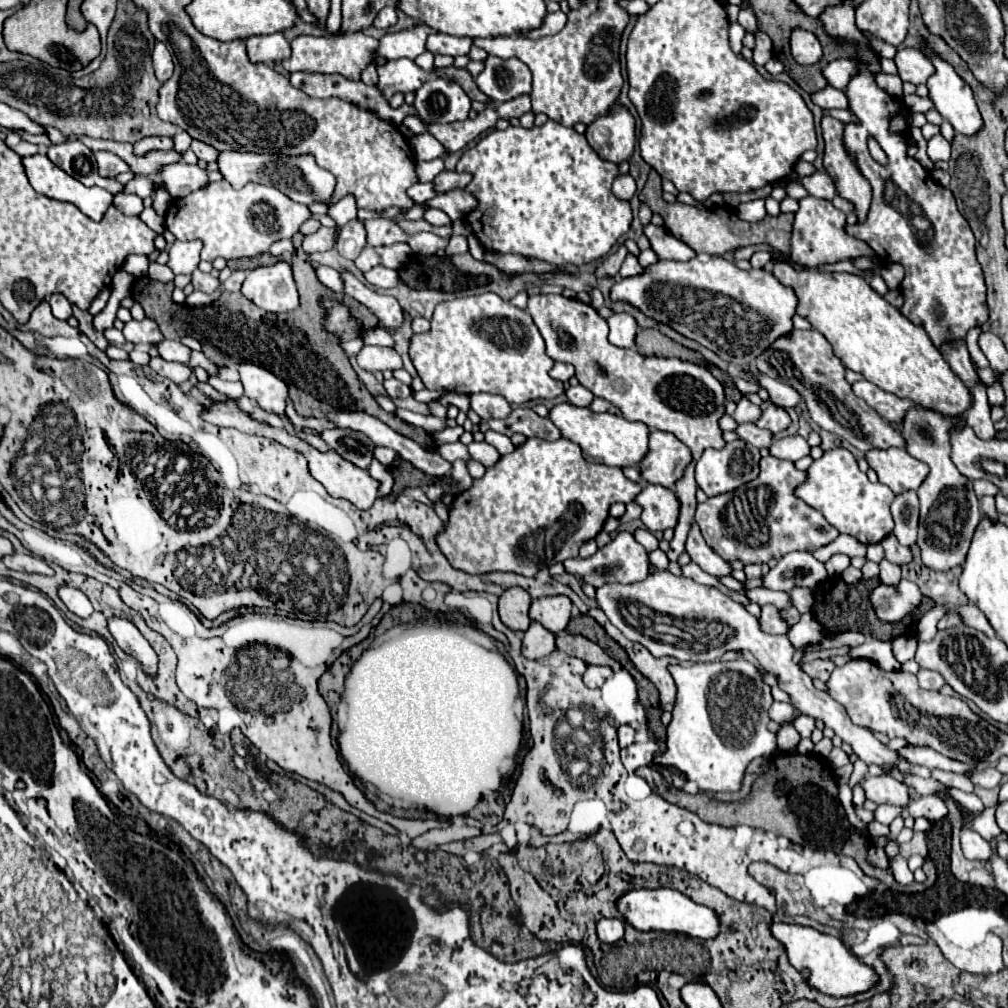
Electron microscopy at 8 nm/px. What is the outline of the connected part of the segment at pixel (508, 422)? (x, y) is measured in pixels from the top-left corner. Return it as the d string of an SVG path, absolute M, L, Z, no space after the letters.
M515 408L511 416L505 420L485 420L481 424L481 432L487 430L495 430L505 436L513 436L519 432L527 438L543 438L543 440L557 440L561 436L559 428L549 418L537 416L531 408Z

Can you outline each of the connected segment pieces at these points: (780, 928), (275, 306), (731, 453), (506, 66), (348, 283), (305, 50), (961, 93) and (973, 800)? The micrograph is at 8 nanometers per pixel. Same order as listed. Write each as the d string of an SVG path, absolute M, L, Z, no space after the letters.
M773 924L771 926L773 936L787 948L787 956L789 962L797 968L797 970L809 970L809 984L829 996L851 996L851 994L859 994L859 992L867 992L869 988L879 984L879 976L877 972L863 964L853 952L851 948L845 946L845 942L841 938L817 932L815 928L807 928L807 926L799 926L799 924Z
M287 262L251 270L243 282L241 292L267 312L289 312L295 308L297 300L297 288Z
M735 440L729 442L723 450L705 450L703 456L695 464L695 480L697 486L707 494L707 496L719 496L725 492L731 492L759 476L759 448L751 446L749 442Z
M489 56L485 60L485 70L475 78L475 82L491 100L507 102L531 92L531 70L517 58L503 60Z
M341 272L341 274L345 280L345 294L349 294L355 300L359 300L361 304L365 304L379 318L379 322L383 324L385 330L395 332L403 324L403 310L393 296L377 294L375 290L367 288L363 282L359 282L349 272Z
M363 32L333 34L333 36L297 36L291 42L291 58L283 62L287 72L309 72L309 74L341 74L347 80L359 80L361 72L373 62L379 40L365 36Z
M929 54L929 58L937 68L937 72L927 80L929 98L955 132L973 138L983 128L983 118L969 84L939 56Z
M948 788L950 794L953 794L961 804L965 804L971 812L975 812L975 814L981 814L983 810L985 810L985 806L983 806L983 802L977 798L977 796L973 796L973 794L965 794L965 792L959 792L958 789Z

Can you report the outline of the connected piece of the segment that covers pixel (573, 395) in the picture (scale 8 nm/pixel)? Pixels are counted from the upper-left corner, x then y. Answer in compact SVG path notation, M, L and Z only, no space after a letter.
M571 386L565 394L573 406L589 406L593 400L593 394L585 386Z

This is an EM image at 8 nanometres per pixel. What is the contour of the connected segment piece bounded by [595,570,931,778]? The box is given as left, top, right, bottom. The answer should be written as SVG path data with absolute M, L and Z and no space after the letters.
M659 570L649 574L645 580L631 584L603 584L595 590L599 608L607 614L611 624L619 628L629 640L643 644L655 658L673 656L687 662L713 662L719 660L729 650L749 650L759 664L773 676L777 676L779 688L791 696L791 704L803 714L821 718L825 726L847 742L853 752L865 764L893 764L901 774L915 774L929 778L929 768L907 762L899 752L889 750L881 744L871 730L855 726L839 702L835 702L827 692L815 690L811 678L793 662L795 648L787 636L771 636L759 628L759 622L753 614L747 612L743 604L733 602L715 586L701 586L691 578L675 576L669 570Z

